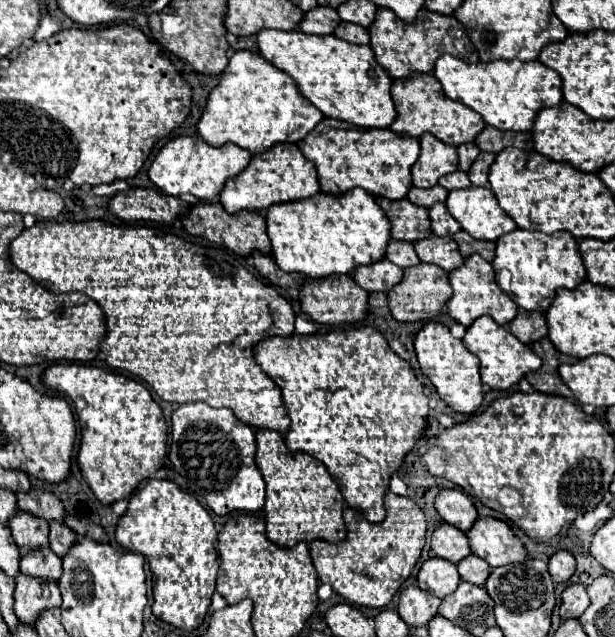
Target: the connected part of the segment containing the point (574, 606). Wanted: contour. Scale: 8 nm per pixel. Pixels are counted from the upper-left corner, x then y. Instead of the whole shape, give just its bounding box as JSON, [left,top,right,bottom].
[560,584,588,618]

